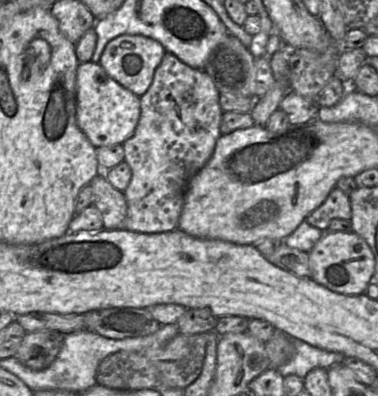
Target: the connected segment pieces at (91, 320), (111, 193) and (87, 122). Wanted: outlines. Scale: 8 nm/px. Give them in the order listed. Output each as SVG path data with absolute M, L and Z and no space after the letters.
M107 308L82 315L87 331L116 340L149 336L162 326L142 308Z
M100 173L89 184L93 191L93 205L99 210L106 230L125 230L127 202L124 193L114 188Z
M79 63L76 74L76 121L96 149L122 145L134 134L139 117L139 96L113 80L98 63Z

